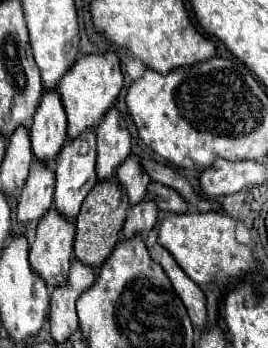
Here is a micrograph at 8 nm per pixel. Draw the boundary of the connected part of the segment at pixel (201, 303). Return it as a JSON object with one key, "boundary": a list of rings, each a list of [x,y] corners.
{"boundary":[[[157,227],[145,237],[145,245],[149,249],[149,255],[163,267],[163,271],[167,273],[175,293],[179,295],[179,299],[183,301],[183,305],[187,307],[187,313],[195,325],[195,329],[203,329],[203,325],[207,325],[207,313],[205,313],[205,295],[201,293],[199,285],[193,283],[183,269],[179,269],[179,265],[175,263],[175,259],[157,243]]]}

